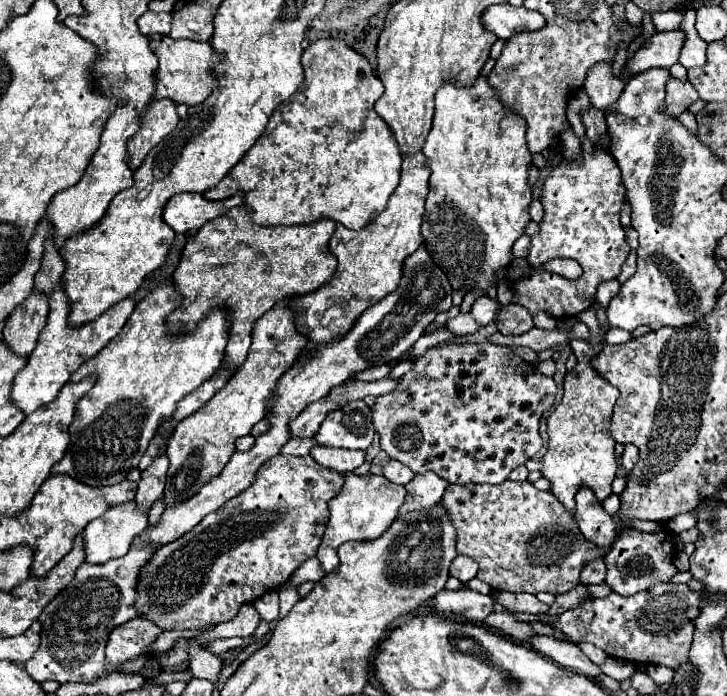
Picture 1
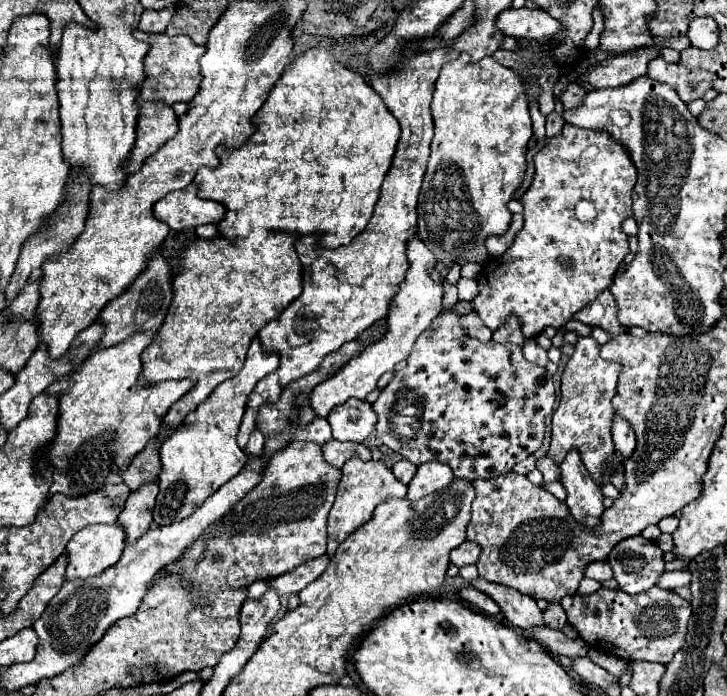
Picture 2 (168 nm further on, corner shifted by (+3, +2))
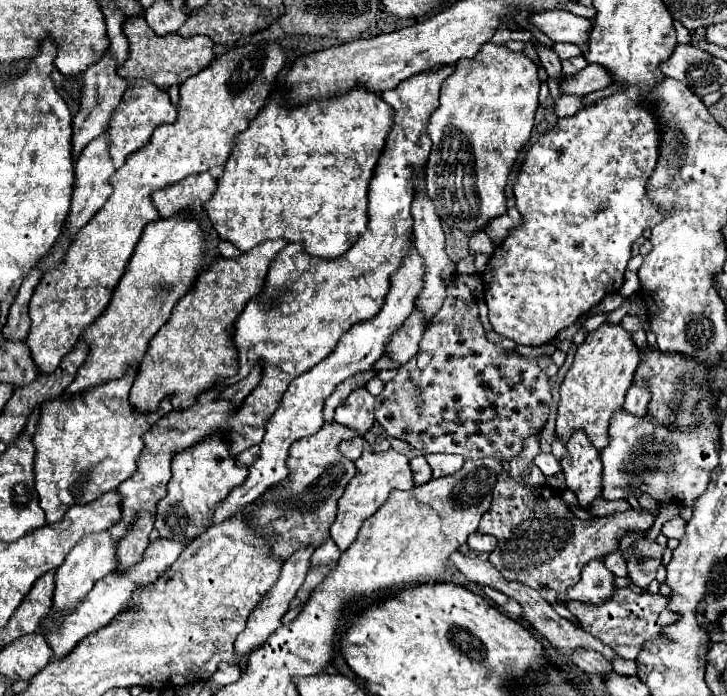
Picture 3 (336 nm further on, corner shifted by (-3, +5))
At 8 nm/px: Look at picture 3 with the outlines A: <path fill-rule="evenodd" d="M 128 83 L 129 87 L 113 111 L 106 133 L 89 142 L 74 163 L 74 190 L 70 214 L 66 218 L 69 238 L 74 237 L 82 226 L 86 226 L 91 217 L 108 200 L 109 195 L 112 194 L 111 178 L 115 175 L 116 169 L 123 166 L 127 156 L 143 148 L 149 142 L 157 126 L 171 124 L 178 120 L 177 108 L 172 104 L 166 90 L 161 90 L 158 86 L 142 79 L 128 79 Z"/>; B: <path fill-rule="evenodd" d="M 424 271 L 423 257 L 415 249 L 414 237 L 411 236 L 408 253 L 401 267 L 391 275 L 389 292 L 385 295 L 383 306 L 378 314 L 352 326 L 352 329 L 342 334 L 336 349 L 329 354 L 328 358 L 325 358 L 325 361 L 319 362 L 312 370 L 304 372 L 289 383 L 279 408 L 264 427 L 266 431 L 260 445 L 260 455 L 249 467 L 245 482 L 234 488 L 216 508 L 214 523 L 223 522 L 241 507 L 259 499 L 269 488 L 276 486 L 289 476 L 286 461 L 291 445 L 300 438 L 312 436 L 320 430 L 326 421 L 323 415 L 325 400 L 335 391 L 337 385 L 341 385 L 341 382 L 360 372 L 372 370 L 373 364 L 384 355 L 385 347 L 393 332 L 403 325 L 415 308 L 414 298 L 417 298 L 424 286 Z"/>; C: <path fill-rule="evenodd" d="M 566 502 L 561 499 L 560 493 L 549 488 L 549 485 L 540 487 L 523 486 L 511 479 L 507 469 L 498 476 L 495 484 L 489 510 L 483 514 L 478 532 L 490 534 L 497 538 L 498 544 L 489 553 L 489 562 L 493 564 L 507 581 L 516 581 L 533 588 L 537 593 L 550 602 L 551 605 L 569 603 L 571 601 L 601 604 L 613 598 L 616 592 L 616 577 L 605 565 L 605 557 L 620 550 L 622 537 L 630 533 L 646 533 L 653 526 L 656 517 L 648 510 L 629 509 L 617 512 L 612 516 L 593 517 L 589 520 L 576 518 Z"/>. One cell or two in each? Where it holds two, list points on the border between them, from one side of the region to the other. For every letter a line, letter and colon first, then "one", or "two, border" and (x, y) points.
A: two, border (107, 132), (109, 140), (108, 152), (115, 169)
B: one
C: two, border (603, 557), (593, 557), (582, 568), (578, 580), (557, 598), (558, 601)

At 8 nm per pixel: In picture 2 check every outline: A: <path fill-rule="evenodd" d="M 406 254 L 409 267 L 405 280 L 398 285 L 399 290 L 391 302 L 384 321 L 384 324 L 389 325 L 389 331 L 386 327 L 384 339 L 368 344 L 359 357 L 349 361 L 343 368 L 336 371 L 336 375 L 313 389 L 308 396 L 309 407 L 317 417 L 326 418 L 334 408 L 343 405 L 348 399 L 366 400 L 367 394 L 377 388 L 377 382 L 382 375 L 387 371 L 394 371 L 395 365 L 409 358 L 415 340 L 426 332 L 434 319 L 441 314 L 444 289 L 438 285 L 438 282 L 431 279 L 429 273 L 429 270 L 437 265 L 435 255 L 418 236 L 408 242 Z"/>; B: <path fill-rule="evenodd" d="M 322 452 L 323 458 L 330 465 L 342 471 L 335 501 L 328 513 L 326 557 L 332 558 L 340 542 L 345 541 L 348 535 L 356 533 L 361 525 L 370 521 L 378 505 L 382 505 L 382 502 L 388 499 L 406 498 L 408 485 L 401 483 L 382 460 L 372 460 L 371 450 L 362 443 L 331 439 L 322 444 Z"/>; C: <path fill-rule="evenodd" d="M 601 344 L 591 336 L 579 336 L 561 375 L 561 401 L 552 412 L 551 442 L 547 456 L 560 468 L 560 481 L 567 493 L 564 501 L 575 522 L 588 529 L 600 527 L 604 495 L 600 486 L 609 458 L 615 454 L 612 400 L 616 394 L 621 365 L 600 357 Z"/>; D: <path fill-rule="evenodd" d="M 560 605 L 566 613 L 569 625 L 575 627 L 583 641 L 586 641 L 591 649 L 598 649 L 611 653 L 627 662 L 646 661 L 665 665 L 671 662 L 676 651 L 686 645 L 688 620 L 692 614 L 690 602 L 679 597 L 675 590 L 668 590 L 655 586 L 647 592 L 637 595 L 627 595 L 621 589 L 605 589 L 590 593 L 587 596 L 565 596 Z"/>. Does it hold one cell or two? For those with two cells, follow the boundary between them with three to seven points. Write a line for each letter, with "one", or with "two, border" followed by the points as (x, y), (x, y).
A: one
B: two, border (371, 460), (363, 460), (357, 456), (352, 456), (339, 467)
C: two, border (560, 466), (564, 457), (574, 449), (590, 477), (599, 486)
D: one

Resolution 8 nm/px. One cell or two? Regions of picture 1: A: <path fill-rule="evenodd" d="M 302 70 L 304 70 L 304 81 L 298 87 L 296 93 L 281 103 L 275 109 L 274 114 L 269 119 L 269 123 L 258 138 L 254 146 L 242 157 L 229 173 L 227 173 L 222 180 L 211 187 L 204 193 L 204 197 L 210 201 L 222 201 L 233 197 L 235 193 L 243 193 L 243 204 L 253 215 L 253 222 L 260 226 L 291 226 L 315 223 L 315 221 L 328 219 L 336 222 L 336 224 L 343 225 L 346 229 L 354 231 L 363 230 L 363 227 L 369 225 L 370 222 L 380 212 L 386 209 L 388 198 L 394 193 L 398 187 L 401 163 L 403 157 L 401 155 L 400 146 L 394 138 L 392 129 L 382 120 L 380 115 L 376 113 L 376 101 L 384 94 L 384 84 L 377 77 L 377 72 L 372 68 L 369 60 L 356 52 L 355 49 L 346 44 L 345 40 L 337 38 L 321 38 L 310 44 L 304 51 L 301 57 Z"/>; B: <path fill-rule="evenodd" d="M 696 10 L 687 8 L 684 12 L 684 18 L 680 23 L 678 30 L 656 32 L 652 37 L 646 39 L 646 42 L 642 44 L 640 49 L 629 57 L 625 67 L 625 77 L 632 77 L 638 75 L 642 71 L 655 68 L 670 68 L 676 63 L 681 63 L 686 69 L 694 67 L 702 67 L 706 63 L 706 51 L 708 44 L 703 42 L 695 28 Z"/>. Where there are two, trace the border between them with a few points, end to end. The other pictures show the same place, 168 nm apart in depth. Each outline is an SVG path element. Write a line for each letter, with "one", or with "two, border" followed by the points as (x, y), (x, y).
A: one
B: two, border (680, 27), (684, 38), (679, 50), (679, 62)

